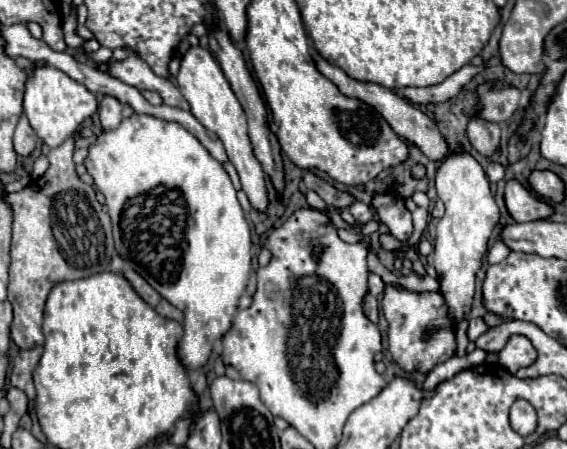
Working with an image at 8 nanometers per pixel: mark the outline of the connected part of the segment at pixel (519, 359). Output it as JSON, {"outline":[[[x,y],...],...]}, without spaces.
{"outline":[[[512,335],[506,347],[498,353],[500,365],[504,365],[510,373],[516,373],[520,367],[532,365],[536,359],[536,349],[524,335]]]}

